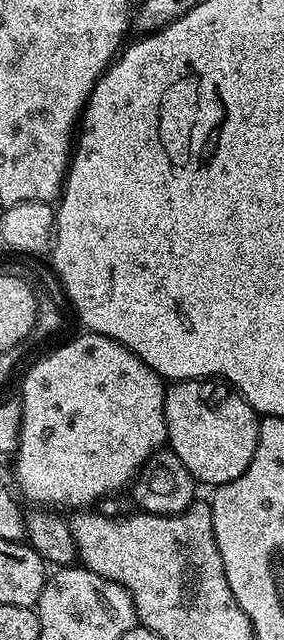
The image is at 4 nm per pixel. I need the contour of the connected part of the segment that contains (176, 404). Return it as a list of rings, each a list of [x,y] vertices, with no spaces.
[[[222,379],[180,380],[167,388],[165,422],[170,451],[175,453],[200,485],[218,486],[225,482],[233,482],[233,478],[241,478],[241,474],[245,474],[253,458],[253,450],[257,450],[259,421],[260,417],[255,409]]]

